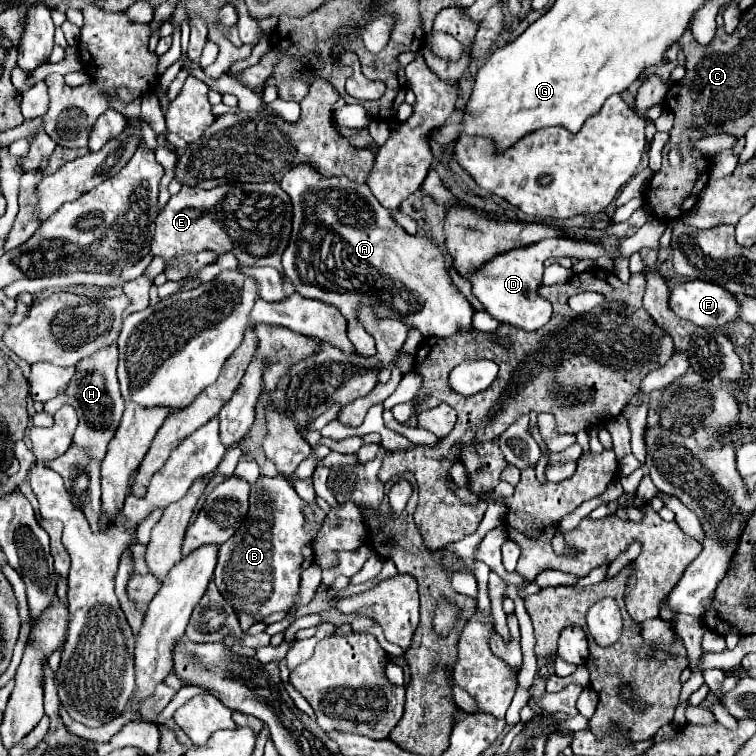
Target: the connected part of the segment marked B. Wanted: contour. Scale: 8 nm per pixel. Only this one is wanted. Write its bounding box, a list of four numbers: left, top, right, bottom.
[214,477,324,631]

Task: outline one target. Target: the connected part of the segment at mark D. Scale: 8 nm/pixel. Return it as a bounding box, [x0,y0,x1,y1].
[470,221,666,331]

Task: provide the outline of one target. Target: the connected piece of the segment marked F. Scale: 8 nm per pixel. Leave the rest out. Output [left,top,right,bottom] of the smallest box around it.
[670,281,740,327]

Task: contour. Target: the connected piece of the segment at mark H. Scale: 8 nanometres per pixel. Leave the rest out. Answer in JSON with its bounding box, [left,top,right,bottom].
[44,345,124,461]

